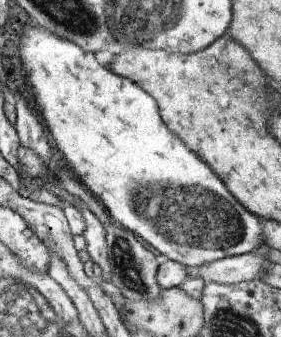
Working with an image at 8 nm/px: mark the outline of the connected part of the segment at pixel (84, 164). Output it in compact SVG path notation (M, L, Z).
M33 21L23 25L21 31L21 43L19 43L19 55L21 55L21 63L23 63L23 71L27 73L27 85L33 89L33 97L39 105L39 111L47 123L47 129L51 132L53 143L65 157L65 161L69 163L71 172L75 178L80 180L85 187L96 197L107 214L111 215L117 223L121 223L126 230L131 231L145 243L149 243L153 249L157 249L159 253L167 255L170 260L179 262L184 266L202 266L203 264L214 262L227 256L238 256L253 252L254 247L263 245L264 239L262 236L261 219L255 214L247 211L242 203L228 187L223 185L223 181L209 169L207 163L203 163L193 151L189 151L177 135L173 135L173 131L168 127L167 123L162 119L161 112L158 108L158 102L151 94L147 93L144 88L133 83L130 79L118 76L114 72L101 66L93 52L86 52L78 44L71 40L60 38L59 35L52 31L45 31L42 25Z

